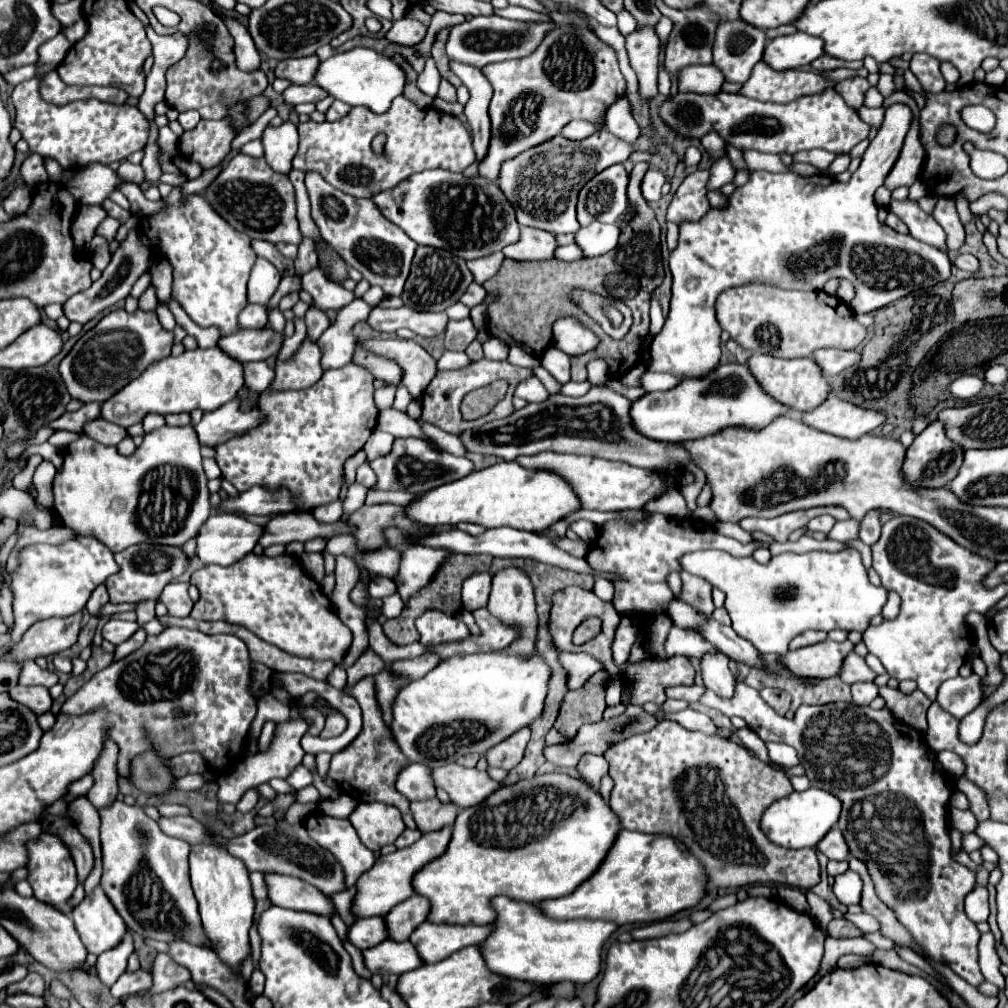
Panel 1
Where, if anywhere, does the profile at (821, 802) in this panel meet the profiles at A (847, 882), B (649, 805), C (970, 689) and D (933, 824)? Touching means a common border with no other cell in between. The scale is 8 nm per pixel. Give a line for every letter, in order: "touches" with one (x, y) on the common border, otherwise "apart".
A: apart
B: touches (768, 836)
C: apart
D: touches (832, 795)

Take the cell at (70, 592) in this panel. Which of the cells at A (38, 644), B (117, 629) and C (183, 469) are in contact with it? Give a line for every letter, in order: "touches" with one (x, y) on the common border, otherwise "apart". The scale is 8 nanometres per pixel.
A: touches (50, 617)
B: apart
C: touches (98, 539)

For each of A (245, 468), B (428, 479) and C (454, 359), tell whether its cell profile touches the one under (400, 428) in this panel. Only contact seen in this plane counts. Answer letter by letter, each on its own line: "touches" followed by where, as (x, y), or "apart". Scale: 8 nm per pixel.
A: touches (376, 419)
B: touches (414, 437)
C: apart

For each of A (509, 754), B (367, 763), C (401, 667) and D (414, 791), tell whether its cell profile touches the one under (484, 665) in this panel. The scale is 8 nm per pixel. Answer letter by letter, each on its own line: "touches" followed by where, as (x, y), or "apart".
A: touches (505, 739)
B: touches (397, 745)
C: touches (427, 673)
D: touches (420, 763)

